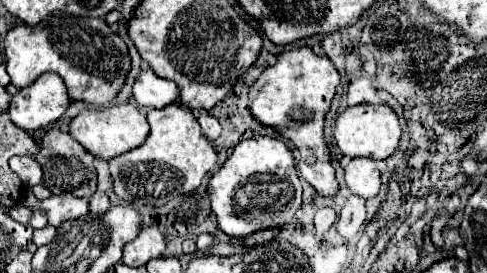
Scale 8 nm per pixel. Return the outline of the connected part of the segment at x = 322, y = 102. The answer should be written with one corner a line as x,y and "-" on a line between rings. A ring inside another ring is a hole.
296,47
278,55
276,65
266,67
260,79
250,87
252,115
298,147
302,157
298,161
298,171
322,197
332,197
340,189
324,141
324,117
330,111
338,83
340,75
326,55
316,55
310,47

